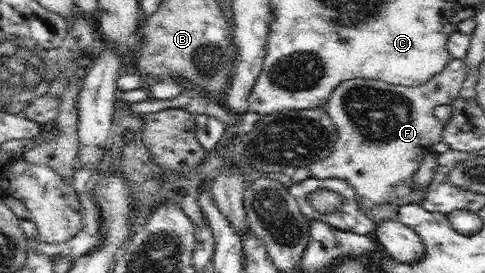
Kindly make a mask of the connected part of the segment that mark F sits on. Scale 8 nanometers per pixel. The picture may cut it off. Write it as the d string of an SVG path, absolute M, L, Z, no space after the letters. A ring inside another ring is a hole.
M451 58L442 72L424 84L411 87L372 79L340 82L324 106L336 126L338 140L324 160L308 167L311 176L346 180L364 214L376 205L419 204L426 199L426 190L418 190L412 181L424 156L442 141L444 129L444 123L434 114L434 107L452 103L466 76L468 66L464 59Z

